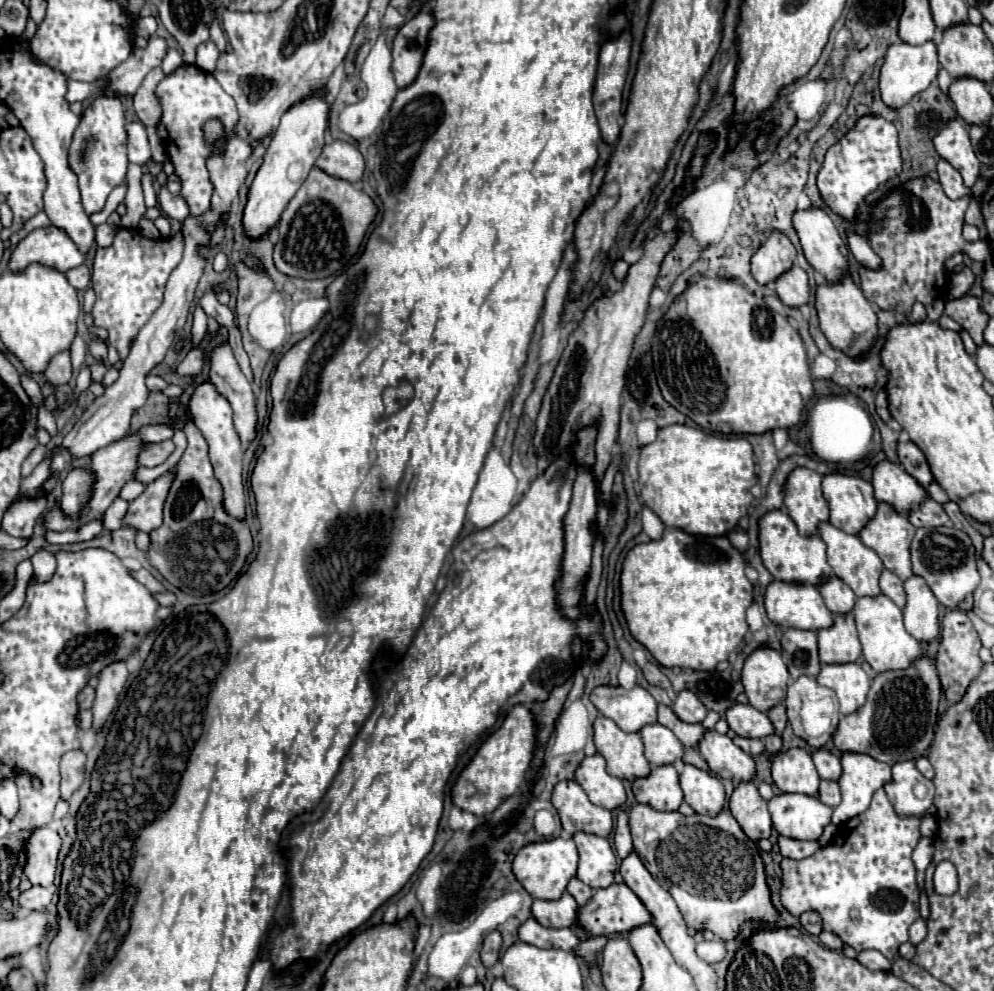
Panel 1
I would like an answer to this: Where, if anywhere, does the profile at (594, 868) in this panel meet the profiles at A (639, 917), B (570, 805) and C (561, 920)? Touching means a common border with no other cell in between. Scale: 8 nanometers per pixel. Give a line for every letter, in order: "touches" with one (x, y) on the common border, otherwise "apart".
A: touches (604, 887)
B: touches (590, 833)
C: apart

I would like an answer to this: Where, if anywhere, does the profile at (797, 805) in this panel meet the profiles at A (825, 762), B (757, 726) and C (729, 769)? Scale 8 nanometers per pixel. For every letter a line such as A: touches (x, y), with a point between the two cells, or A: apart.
A: apart
B: apart
C: apart

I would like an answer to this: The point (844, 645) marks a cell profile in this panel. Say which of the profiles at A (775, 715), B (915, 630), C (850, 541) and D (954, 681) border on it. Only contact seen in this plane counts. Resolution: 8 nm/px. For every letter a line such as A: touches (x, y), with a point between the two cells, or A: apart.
A: apart
B: apart
C: apart
D: apart

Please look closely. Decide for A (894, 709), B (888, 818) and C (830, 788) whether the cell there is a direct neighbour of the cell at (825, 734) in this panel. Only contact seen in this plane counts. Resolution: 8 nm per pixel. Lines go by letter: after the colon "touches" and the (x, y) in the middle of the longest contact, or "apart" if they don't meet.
A: touches (836, 727)
B: apart
C: apart

